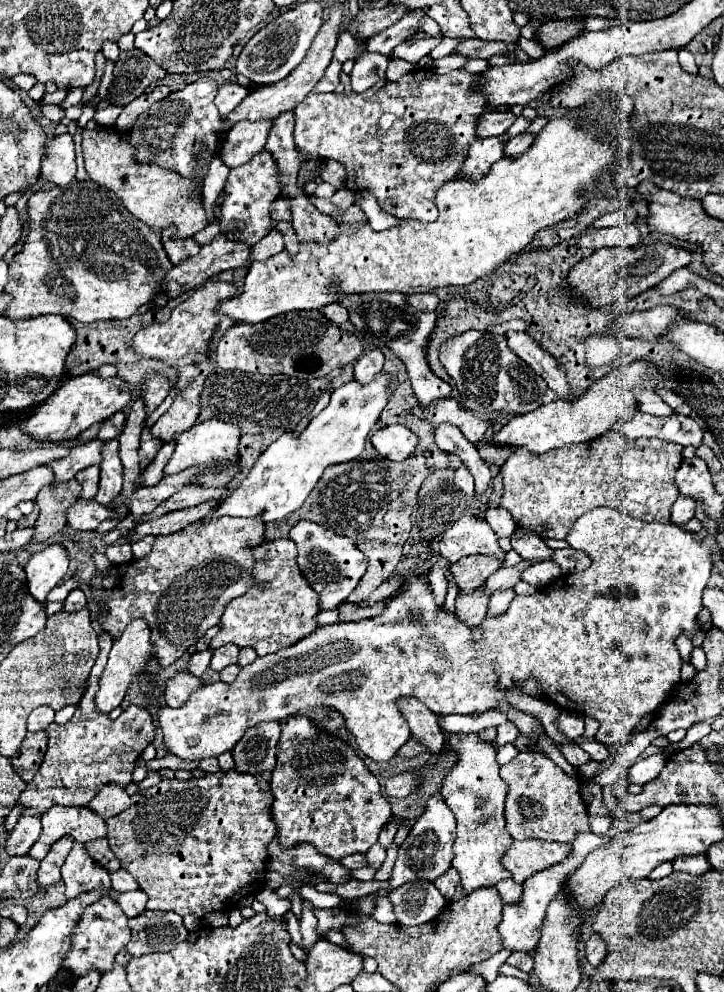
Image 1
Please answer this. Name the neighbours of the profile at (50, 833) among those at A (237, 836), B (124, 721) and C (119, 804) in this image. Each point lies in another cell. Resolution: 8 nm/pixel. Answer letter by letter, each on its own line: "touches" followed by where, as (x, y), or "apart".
A: touches (106, 829)
B: touches (65, 805)
C: touches (96, 813)

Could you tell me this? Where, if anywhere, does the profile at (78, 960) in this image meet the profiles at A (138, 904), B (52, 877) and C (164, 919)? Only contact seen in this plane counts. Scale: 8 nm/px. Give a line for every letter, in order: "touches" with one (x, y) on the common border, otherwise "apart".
A: touches (122, 909)
B: apart
C: touches (130, 933)

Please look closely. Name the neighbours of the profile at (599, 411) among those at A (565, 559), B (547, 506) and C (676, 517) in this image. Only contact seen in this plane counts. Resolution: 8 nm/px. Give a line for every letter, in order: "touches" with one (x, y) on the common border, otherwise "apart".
A: apart
B: touches (561, 446)
C: apart

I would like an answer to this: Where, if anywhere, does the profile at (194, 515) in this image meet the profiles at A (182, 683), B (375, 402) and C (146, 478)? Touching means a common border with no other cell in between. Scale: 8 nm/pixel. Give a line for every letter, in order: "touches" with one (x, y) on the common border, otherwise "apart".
A: apart
B: touches (208, 513)
C: apart

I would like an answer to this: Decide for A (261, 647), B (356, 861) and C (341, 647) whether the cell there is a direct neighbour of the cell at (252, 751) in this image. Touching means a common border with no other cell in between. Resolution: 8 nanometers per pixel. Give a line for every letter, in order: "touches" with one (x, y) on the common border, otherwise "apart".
A: apart
B: apart
C: touches (251, 728)

